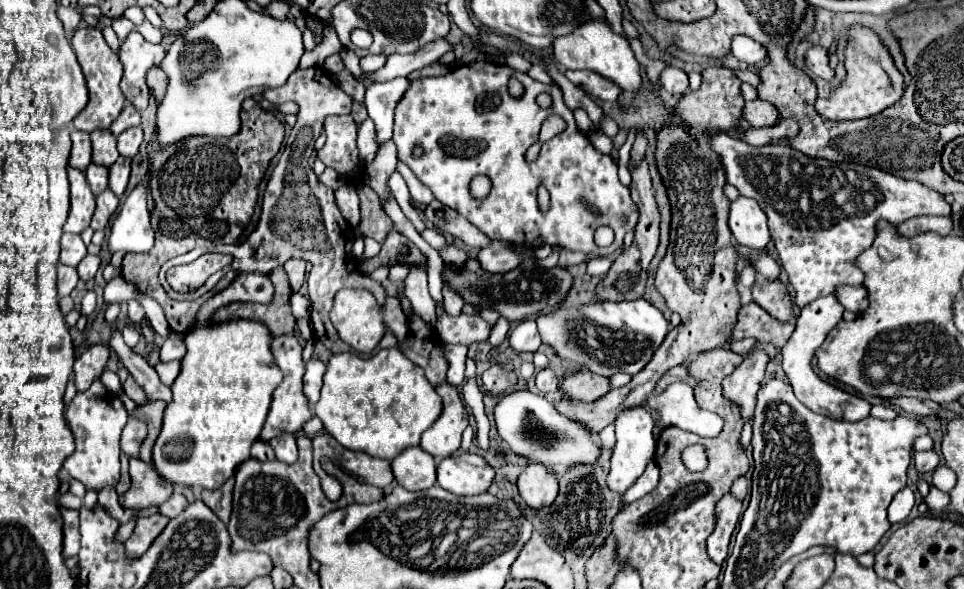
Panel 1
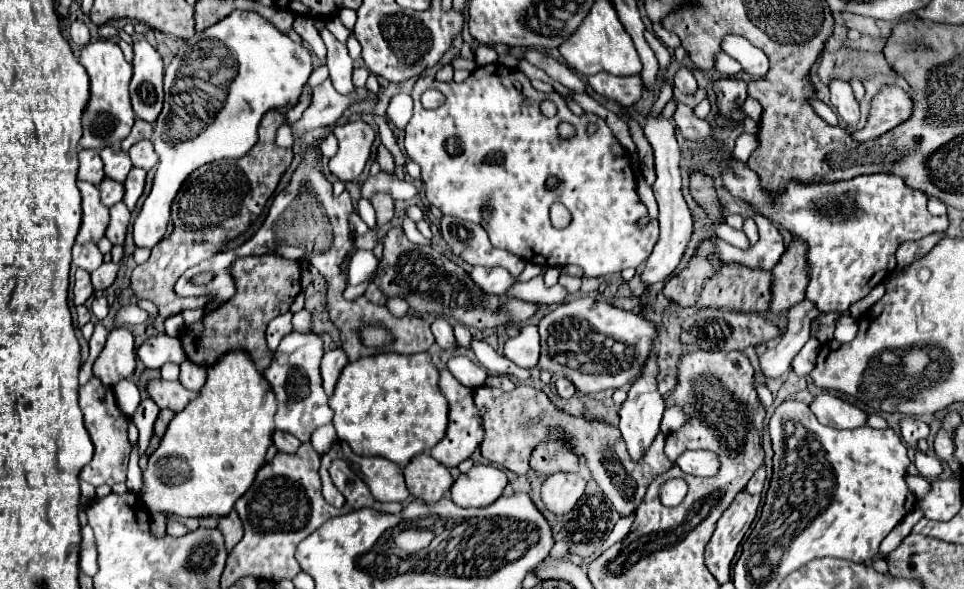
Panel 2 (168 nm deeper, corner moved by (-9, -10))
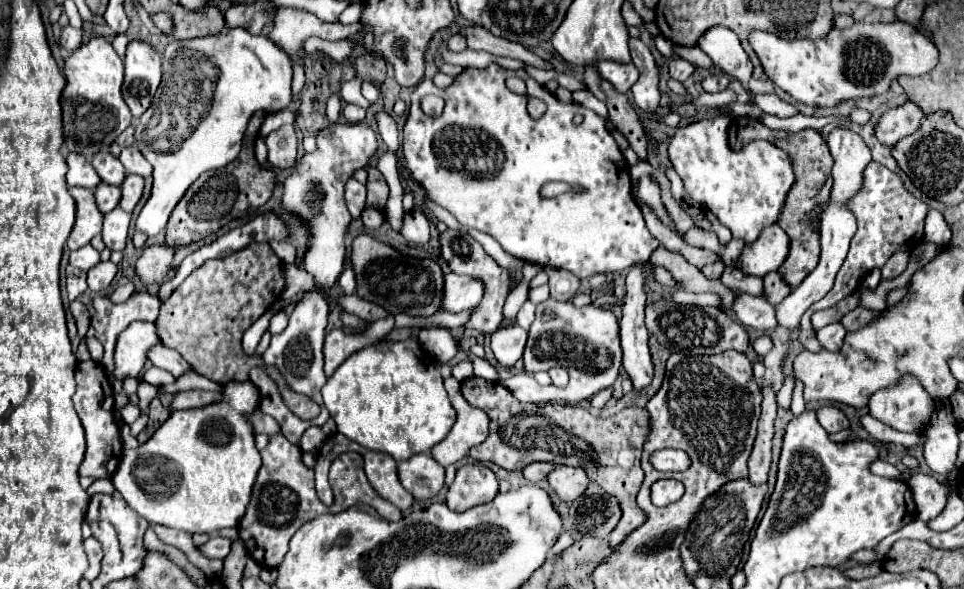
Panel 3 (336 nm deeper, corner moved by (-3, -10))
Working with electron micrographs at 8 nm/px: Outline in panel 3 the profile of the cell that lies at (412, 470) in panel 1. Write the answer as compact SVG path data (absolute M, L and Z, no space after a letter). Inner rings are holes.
M419 453L397 465L401 485L417 499L425 501L439 493L445 479L445 469L429 455Z

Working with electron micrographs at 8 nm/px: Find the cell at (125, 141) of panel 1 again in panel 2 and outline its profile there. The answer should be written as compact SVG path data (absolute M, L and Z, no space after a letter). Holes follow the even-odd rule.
M139 141L129 149L129 157L133 161L133 167L141 167L145 171L149 171L151 167L155 167L157 163L157 153L153 149L151 141Z

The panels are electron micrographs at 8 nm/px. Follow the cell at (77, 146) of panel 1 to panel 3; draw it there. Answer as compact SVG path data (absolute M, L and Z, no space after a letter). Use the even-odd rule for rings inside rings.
M69 153L67 155L67 185L69 187L85 187L85 189L95 189L101 179L99 175L95 175L95 169L91 167L91 163L87 159L83 159L83 155L75 155Z

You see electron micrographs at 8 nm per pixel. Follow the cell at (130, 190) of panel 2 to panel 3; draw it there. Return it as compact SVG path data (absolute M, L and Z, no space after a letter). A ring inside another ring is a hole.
M127 175L121 185L121 193L123 193L121 209L127 213L133 213L135 205L143 195L143 179L139 179L139 175Z

